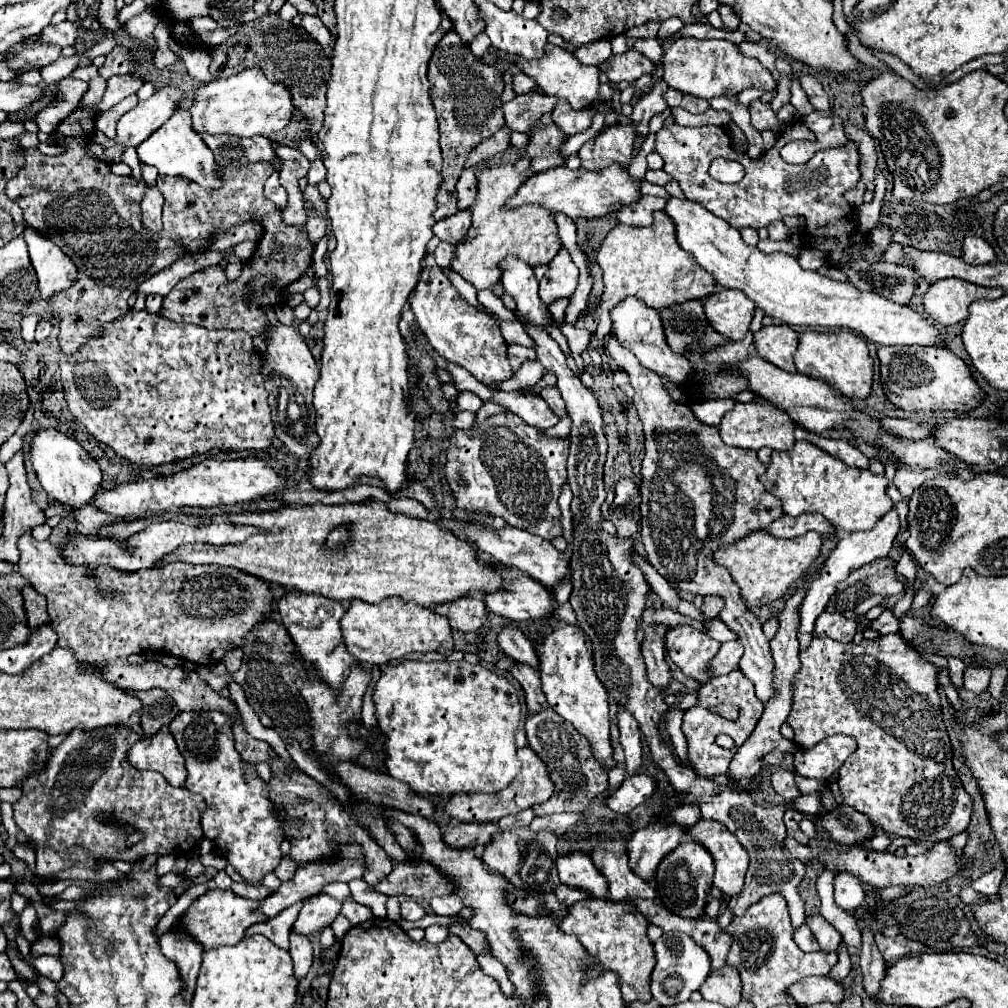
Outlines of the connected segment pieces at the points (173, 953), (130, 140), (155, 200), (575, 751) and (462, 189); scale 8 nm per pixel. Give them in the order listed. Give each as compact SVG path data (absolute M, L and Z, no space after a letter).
M171 933L163 935L159 939L161 951L167 959L175 961L177 969L179 969L179 977L183 981L183 999L191 1001L191 995L195 991L195 981L201 969L201 955L203 955L203 947L195 945L195 941L191 941L191 937L183 937L183 941L175 941L175 937L171 937Z
M167 87L155 91L153 97L147 101L139 101L139 105L127 111L117 123L117 137L113 139L115 145L123 147L137 147L143 143L155 129L159 129L173 113L173 109L183 99L179 89Z
M147 189L147 195L141 201L141 211L143 211L143 223L151 231L161 229L161 207L163 207L163 197L155 189Z
M545 709L543 713L529 715L525 723L529 747L539 755L539 759L547 765L547 771L555 783L553 795L541 803L533 805L537 817L565 813L565 811L585 811L593 799L607 791L607 773L603 765L599 765L587 745L587 739L575 731L569 721L563 721L553 709Z
M475 163L471 167L465 167L463 173L461 173L461 179L457 183L459 209L471 207L471 203L477 197L477 171L481 171L481 163Z

